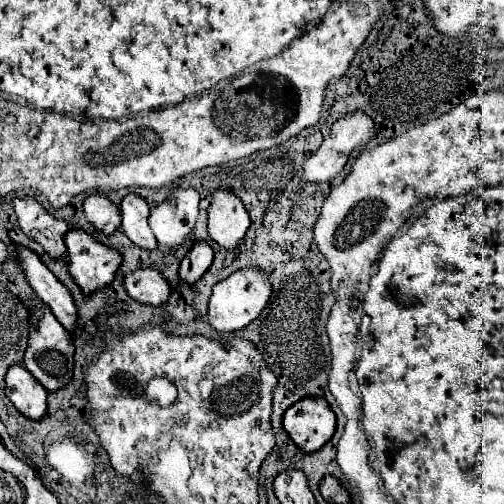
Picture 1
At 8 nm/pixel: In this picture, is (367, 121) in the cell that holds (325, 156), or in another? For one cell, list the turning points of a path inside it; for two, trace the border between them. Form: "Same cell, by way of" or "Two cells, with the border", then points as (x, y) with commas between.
Same cell, by way of (342, 137)

